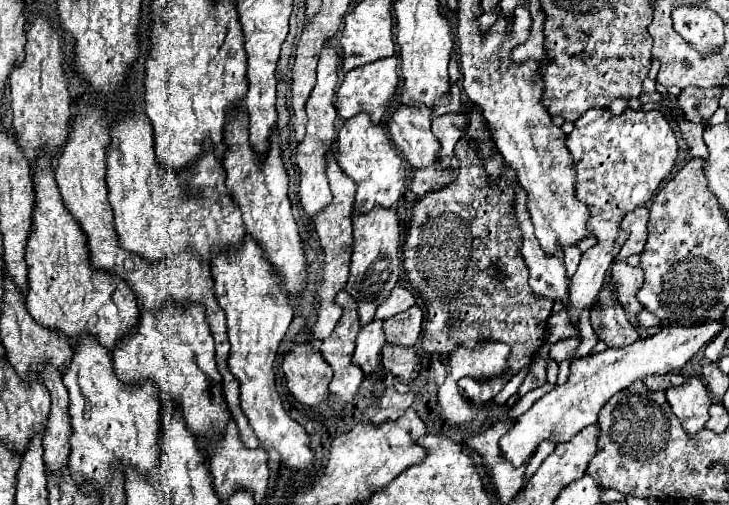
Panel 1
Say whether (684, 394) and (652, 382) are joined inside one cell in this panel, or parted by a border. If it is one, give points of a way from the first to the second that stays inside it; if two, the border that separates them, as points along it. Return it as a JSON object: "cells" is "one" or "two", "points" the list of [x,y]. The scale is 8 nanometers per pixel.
{"cells":"two","points":[[665,391],[669,389],[669,387],[682,385],[685,382],[686,376]]}

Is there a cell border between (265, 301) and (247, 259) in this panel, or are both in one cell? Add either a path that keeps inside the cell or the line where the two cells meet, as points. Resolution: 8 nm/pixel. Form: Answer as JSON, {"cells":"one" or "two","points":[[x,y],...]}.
{"cells":"one","points":[[266,304],[254,300]]}

